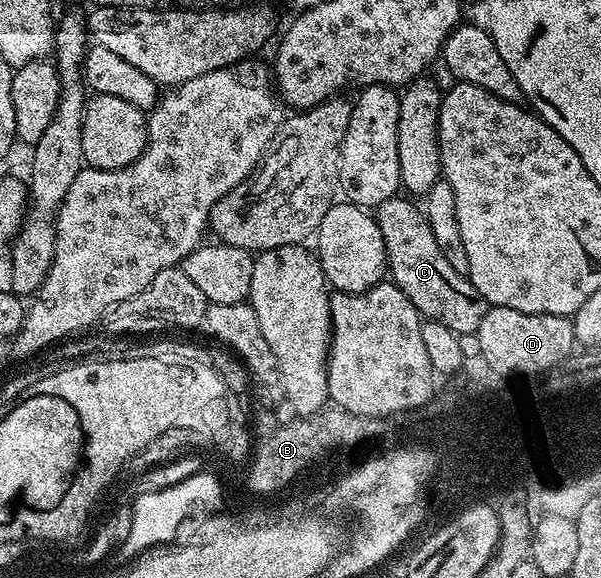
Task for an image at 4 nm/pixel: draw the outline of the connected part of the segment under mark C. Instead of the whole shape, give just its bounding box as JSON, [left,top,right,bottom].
[373,195,489,335]

